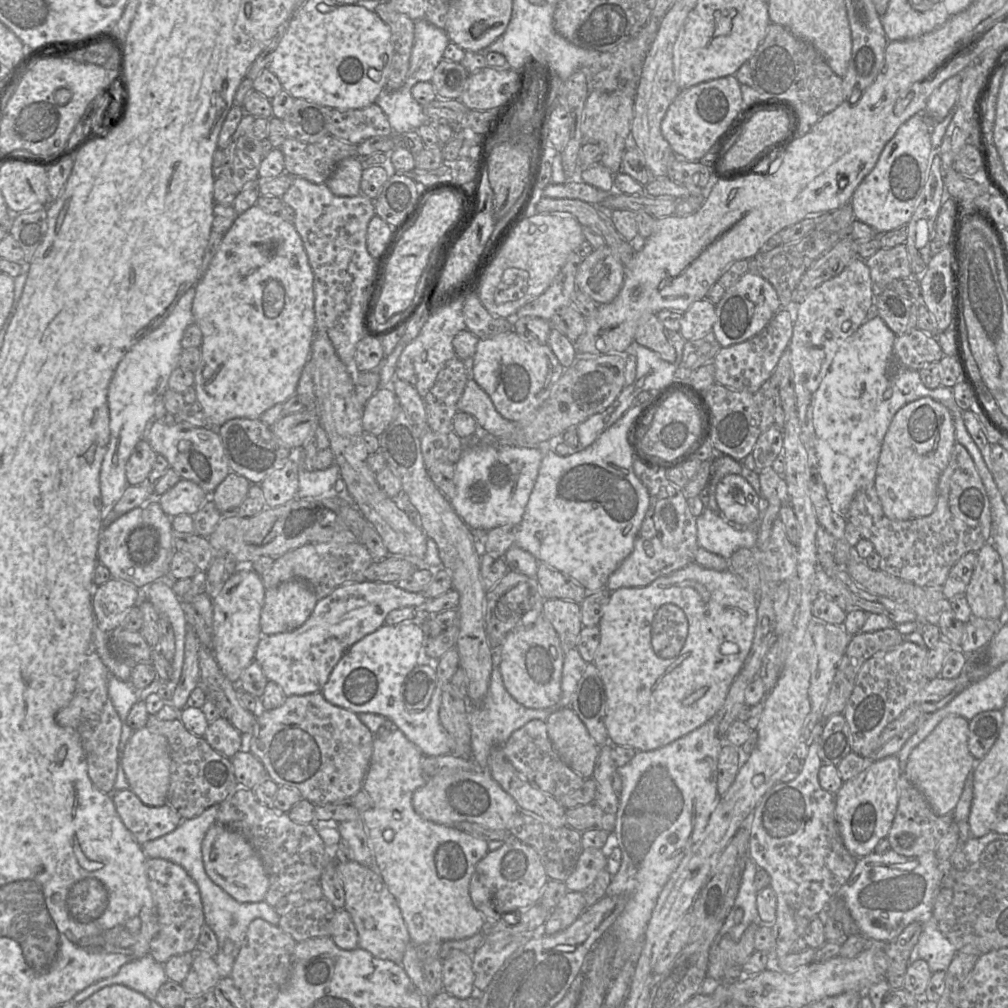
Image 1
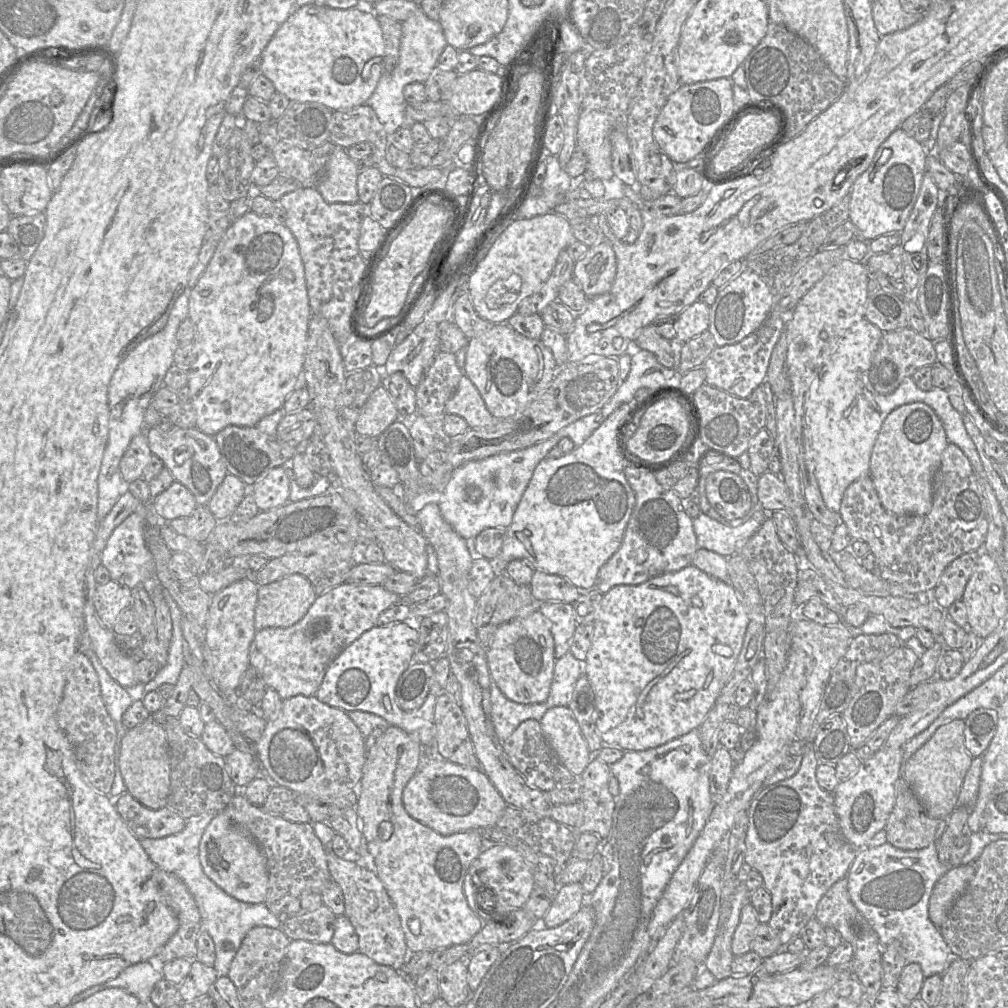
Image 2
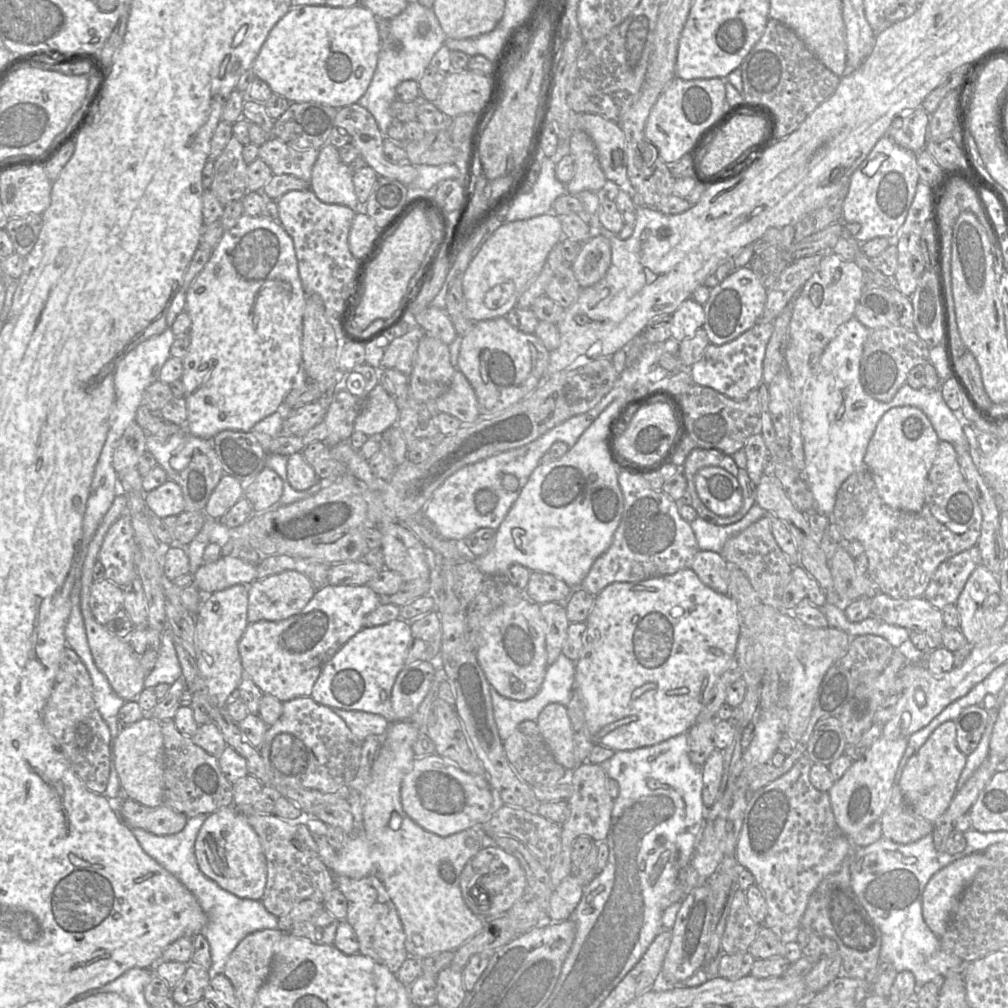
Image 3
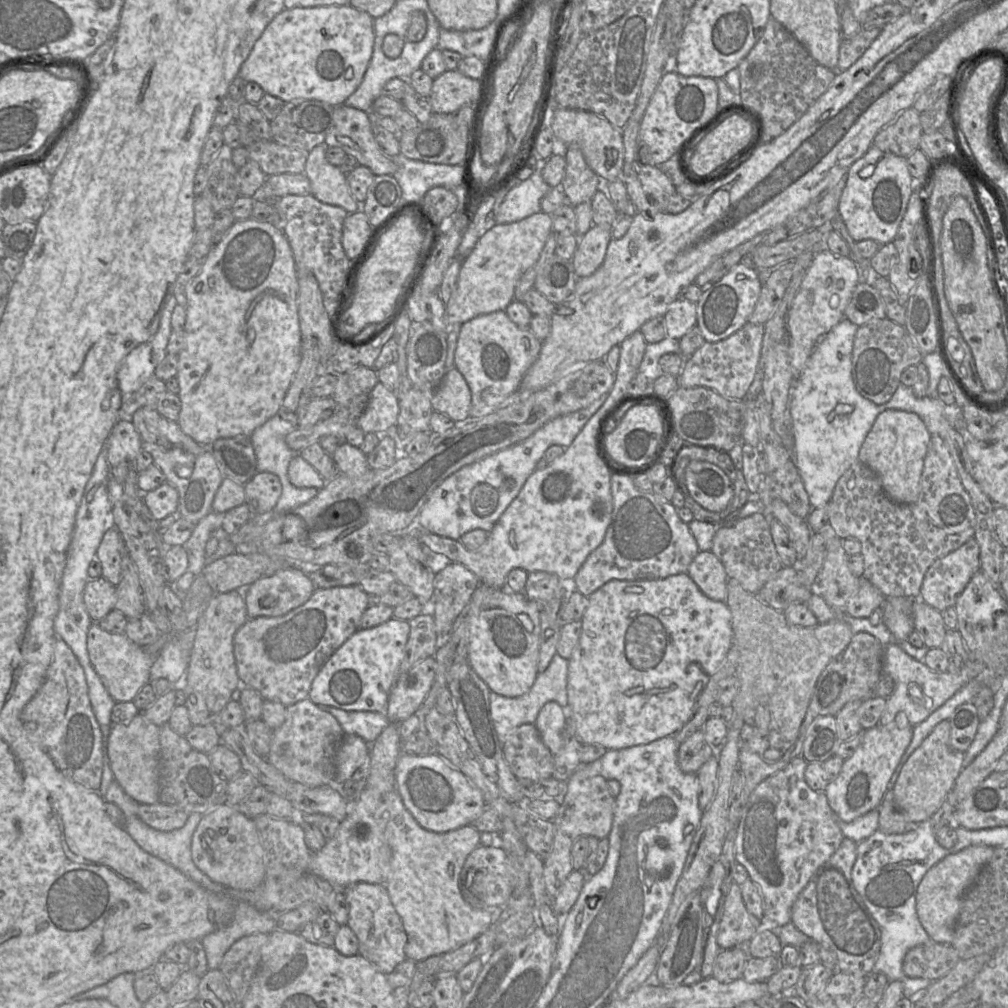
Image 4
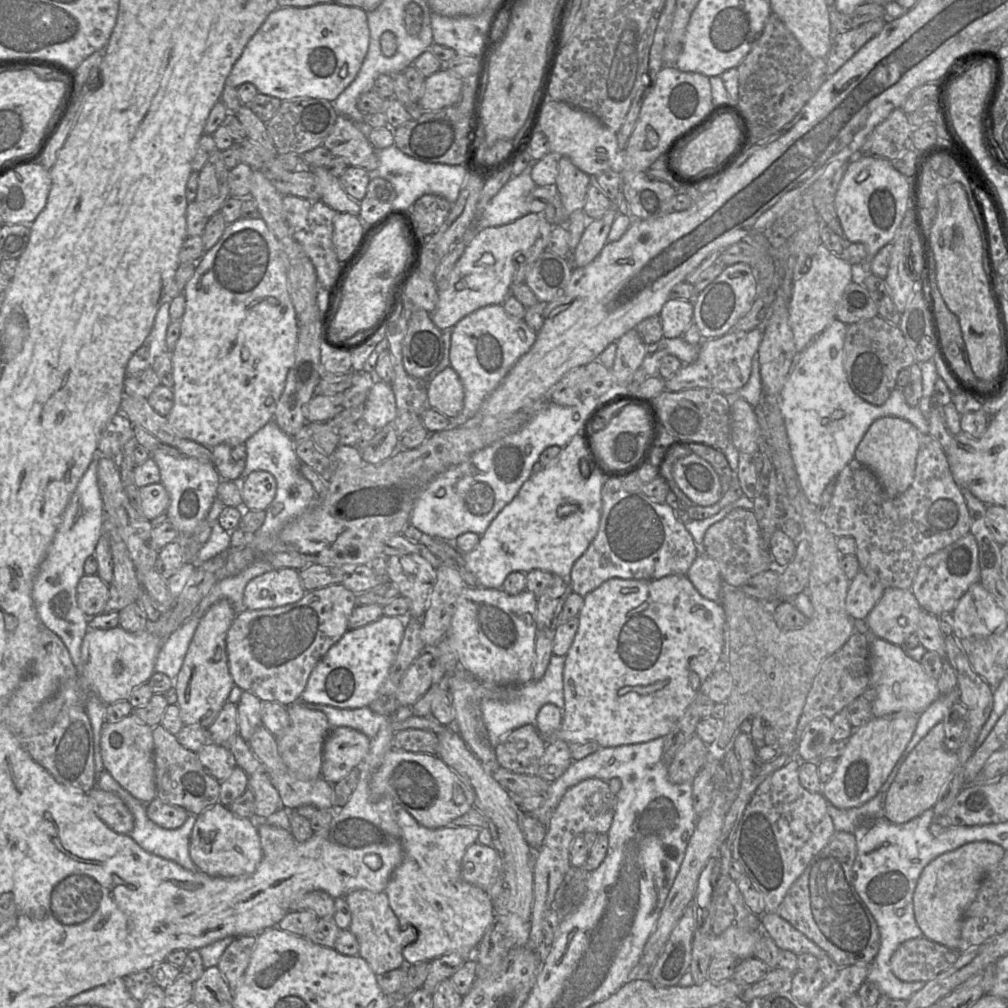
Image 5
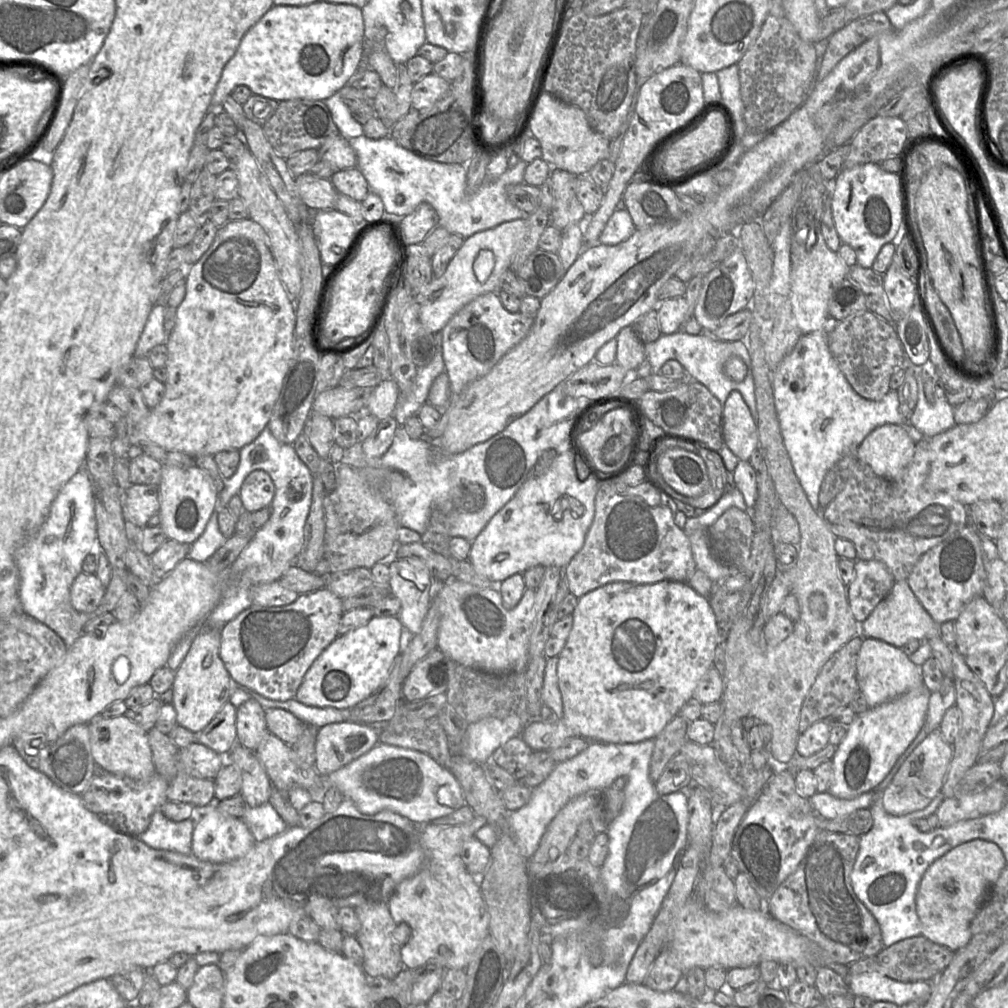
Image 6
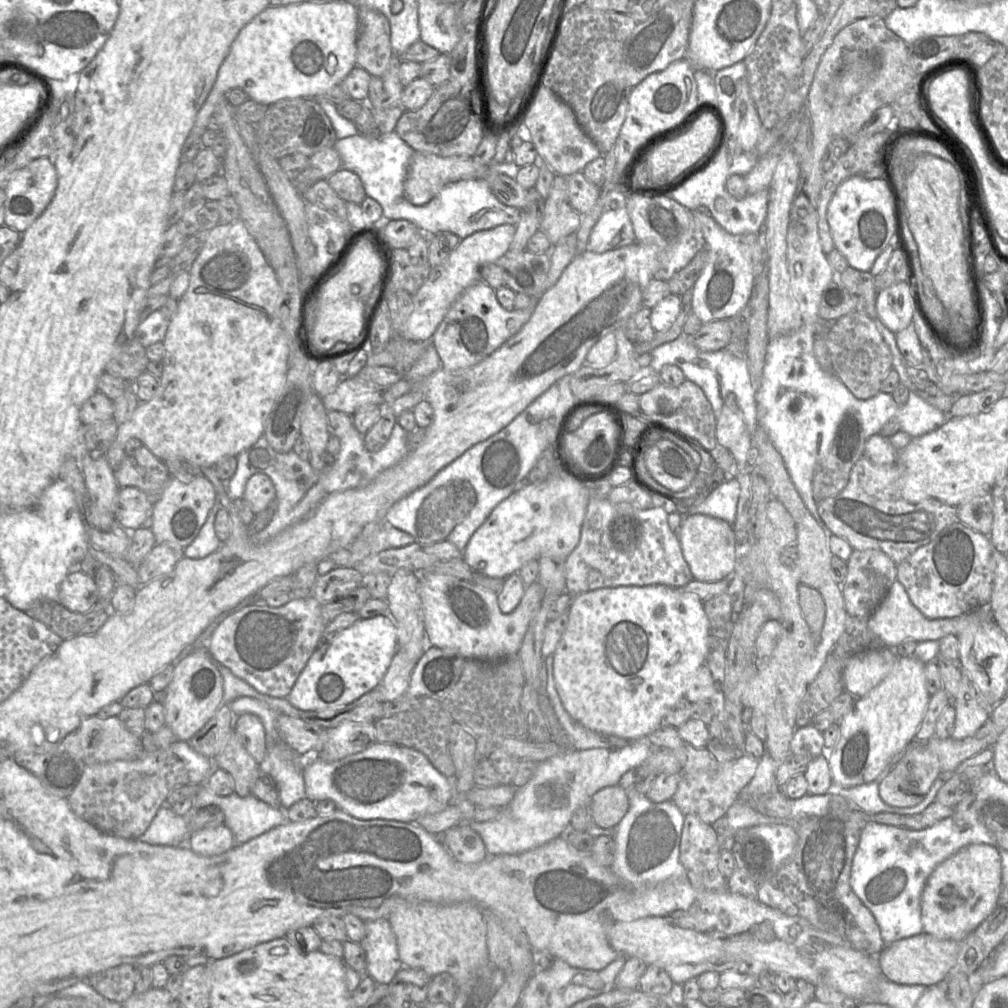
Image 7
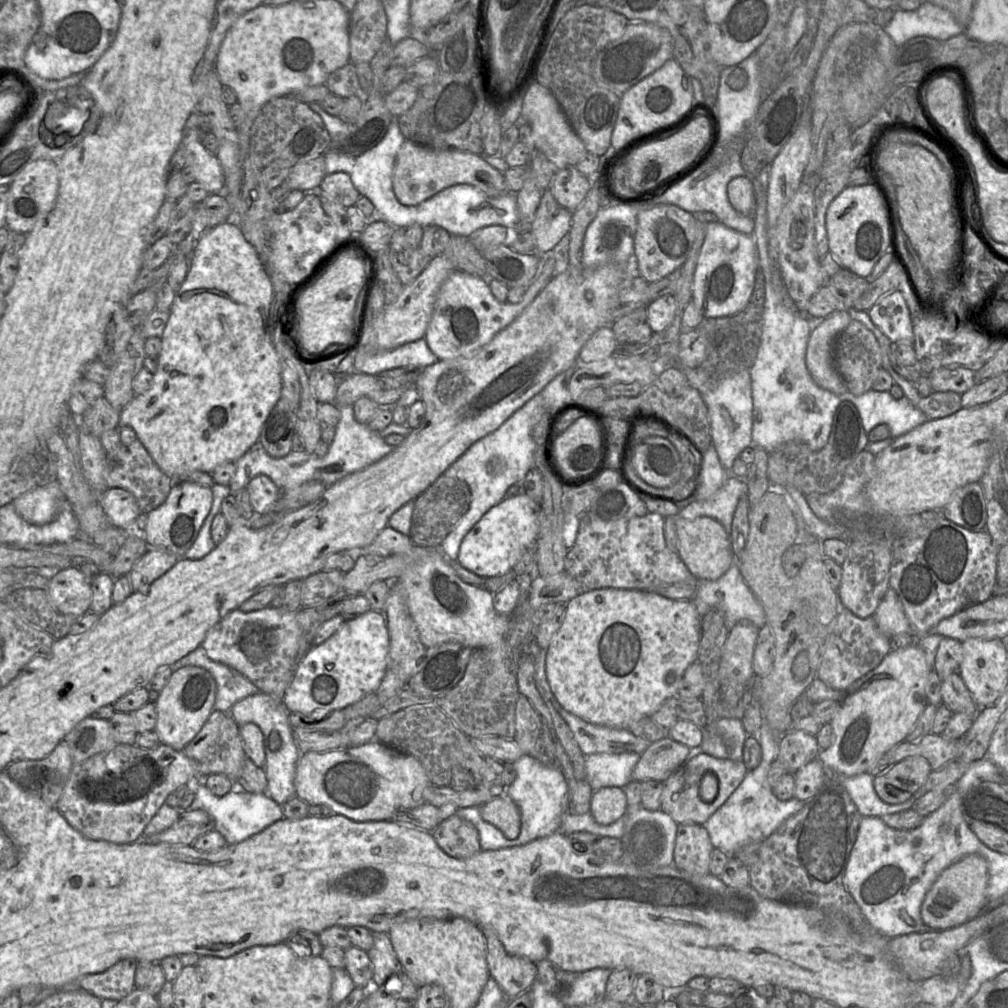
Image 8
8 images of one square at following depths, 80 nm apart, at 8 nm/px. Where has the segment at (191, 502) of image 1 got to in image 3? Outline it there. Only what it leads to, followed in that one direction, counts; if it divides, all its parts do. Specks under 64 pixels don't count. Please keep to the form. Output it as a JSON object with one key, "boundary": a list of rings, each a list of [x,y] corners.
{"boundary":[[[168,479],[163,485],[145,493],[144,500],[148,509],[161,519],[185,511],[182,489],[173,480]]]}

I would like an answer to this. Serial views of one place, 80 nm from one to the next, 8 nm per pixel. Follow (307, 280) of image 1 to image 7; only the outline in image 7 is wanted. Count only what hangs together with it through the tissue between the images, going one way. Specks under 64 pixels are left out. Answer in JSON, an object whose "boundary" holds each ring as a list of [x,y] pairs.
{"boundary":[[[241,219],[226,224],[218,223],[207,231],[204,244],[188,273],[188,288],[178,300],[177,311],[168,324],[163,340],[165,356],[162,361],[163,373],[159,380],[159,388],[151,400],[139,402],[128,421],[118,425],[115,440],[125,446],[130,438],[137,438],[163,463],[169,459],[184,459],[200,467],[208,467],[214,466],[223,456],[236,456],[252,446],[263,435],[265,421],[283,390],[287,376],[289,346],[285,330],[280,324],[281,306],[285,303],[285,295],[273,268],[266,261],[256,240]]]}

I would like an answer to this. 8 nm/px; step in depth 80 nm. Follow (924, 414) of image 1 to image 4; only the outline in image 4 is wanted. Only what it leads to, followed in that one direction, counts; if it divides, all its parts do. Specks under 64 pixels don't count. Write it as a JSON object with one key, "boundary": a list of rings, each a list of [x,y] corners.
{"boundary":[[[885,410],[877,416],[859,450],[858,459],[877,473],[883,490],[891,500],[912,504],[920,494],[920,479],[930,438],[931,434],[917,414]]]}

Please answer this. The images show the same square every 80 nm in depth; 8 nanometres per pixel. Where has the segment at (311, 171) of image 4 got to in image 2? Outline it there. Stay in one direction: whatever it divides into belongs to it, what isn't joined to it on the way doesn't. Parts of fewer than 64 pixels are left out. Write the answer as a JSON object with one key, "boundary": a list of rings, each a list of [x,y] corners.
{"boundary":[[[336,147],[316,188],[327,203],[356,203],[359,201],[357,177],[359,170],[349,157],[347,148]]]}

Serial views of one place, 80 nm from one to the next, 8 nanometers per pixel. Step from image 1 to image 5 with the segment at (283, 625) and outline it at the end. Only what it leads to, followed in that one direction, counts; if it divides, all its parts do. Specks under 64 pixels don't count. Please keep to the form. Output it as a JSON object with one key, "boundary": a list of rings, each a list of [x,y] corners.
{"boundary":[[[273,569],[247,584],[244,605],[249,610],[277,608],[300,601],[305,593],[298,570]]]}

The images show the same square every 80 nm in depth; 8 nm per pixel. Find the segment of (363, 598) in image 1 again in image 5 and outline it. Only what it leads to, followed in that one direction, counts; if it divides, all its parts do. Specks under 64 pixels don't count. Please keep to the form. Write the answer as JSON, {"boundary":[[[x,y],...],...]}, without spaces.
{"boundary":[[[334,584],[313,591],[308,591],[300,601],[293,604],[262,610],[245,609],[244,611],[237,613],[226,636],[226,650],[228,656],[229,671],[235,685],[239,686],[243,691],[248,691],[256,695],[262,702],[277,702],[286,706],[290,706],[296,702],[302,702],[301,696],[306,688],[312,670],[316,664],[324,657],[328,650],[335,643],[337,643],[340,638],[349,630],[348,620],[352,611],[356,607],[355,600],[356,594],[354,592],[348,590],[342,584]]]}

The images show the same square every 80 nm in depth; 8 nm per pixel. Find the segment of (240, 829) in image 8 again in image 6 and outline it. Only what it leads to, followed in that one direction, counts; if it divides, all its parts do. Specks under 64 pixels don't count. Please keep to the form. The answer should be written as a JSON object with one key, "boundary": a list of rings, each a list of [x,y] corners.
{"boundary":[[[269,802],[258,807],[247,807],[241,818],[256,841],[276,836],[288,828],[286,822]]]}

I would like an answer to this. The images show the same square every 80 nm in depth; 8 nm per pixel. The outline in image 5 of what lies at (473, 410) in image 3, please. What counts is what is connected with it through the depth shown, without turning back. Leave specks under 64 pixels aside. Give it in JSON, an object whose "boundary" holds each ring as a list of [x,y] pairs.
{"boundary":[[[451,367],[445,368],[428,382],[428,400],[431,408],[436,409],[449,419],[456,418],[464,405],[465,390],[458,373]]]}

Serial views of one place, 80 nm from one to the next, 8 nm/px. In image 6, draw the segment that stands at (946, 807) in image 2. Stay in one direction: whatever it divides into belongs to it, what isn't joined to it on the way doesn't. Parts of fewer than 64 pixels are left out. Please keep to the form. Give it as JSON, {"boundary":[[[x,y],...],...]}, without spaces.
{"boundary":[[[939,728],[930,732],[906,758],[882,792],[885,811],[893,816],[903,816],[928,806],[941,790],[952,756],[952,746],[944,740]]]}

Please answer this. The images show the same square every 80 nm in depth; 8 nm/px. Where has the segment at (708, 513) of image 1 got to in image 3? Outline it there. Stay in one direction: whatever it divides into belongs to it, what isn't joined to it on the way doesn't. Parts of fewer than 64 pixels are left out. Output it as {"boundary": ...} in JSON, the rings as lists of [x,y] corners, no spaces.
{"boundary":[[[756,502],[748,512],[735,523],[717,525],[697,517],[690,523],[690,526],[700,550],[721,553],[726,541],[730,537],[743,531],[765,515],[767,515],[766,510]]]}

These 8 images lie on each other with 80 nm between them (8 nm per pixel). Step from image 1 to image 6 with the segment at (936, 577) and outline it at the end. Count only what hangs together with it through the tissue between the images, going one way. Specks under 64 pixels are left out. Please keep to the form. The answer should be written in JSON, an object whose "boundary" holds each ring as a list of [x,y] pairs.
{"boundary":[[[924,437],[916,443],[915,453],[904,475],[890,481],[878,476],[868,465],[857,461],[841,491],[823,509],[823,520],[836,536],[850,540],[856,549],[856,559],[878,560],[891,571],[895,581],[907,580],[920,557],[944,541],[954,532],[969,524],[968,508],[942,491],[930,491],[925,482],[930,471],[932,451],[930,438]]]}

